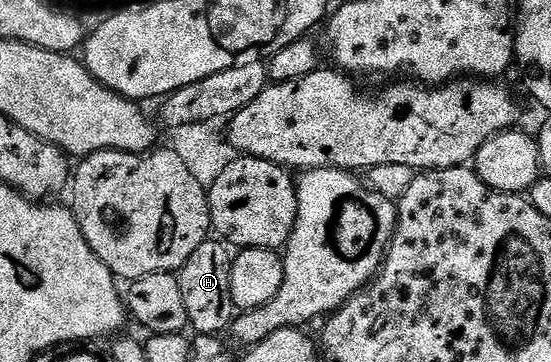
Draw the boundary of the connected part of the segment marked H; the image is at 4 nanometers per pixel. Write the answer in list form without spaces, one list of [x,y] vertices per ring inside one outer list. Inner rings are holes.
[[[210,238],[202,242],[199,250],[195,250],[191,258],[187,258],[187,262],[180,270],[183,306],[187,306],[189,328],[196,335],[221,336],[224,328],[226,331],[235,319],[235,309],[231,298],[233,257],[234,253],[228,243],[217,238]]]

